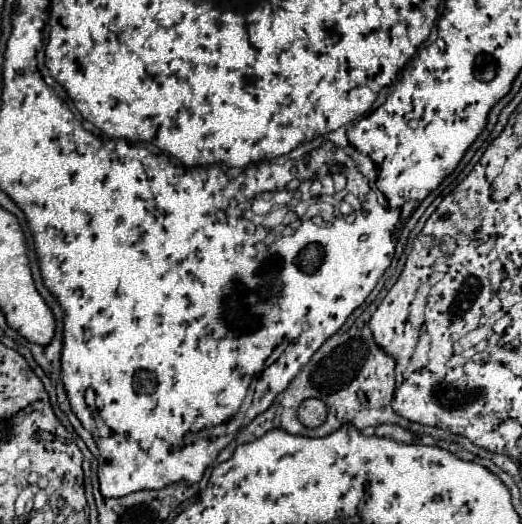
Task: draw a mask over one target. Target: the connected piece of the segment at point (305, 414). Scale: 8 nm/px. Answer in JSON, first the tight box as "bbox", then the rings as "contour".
{"bbox":[298,398,326,428],"contour":[[[308,398],[298,408],[298,418],[304,426],[316,428],[326,420],[326,404],[320,398]]]}

